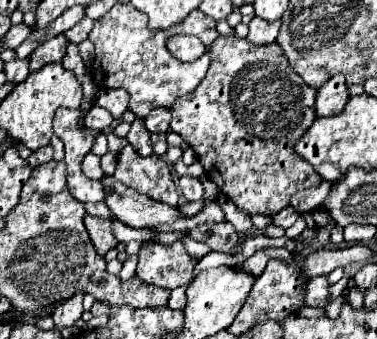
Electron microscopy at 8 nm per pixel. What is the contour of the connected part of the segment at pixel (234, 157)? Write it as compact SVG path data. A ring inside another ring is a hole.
M220 35L206 53L210 53L210 69L194 93L178 97L178 101L174 101L170 129L196 151L206 175L236 205L238 211L246 213L248 217L256 213L274 217L290 205L290 199L298 191L318 187L322 183L314 167L294 151L296 141L316 119L316 89L308 87L302 77L294 73L276 43L254 45L246 39L238 39L236 35Z

